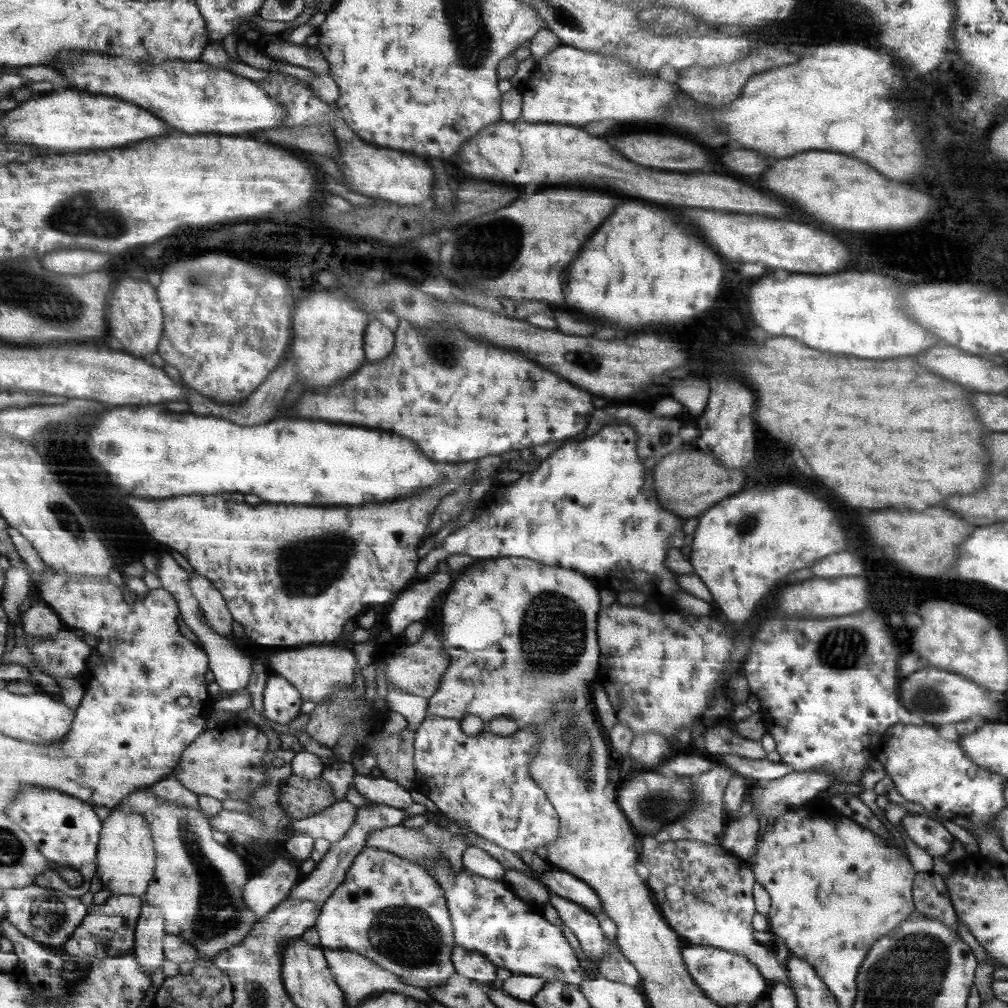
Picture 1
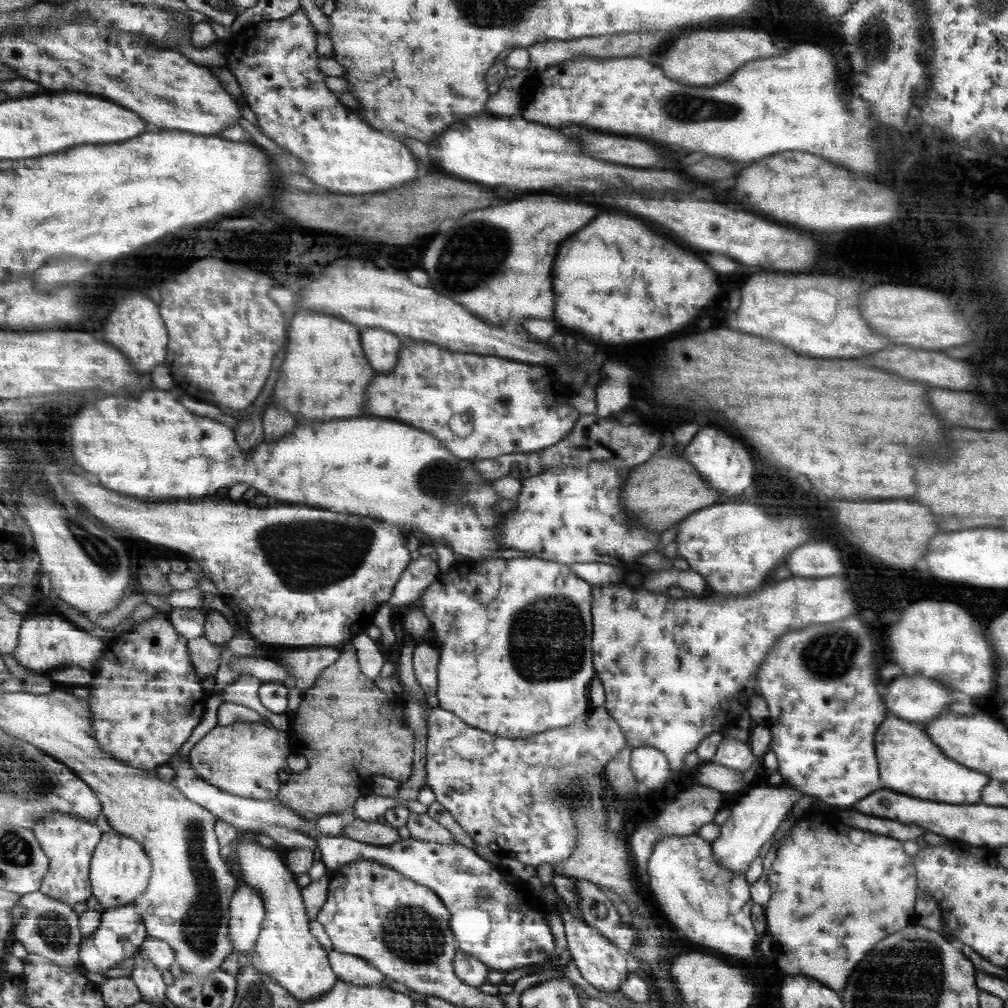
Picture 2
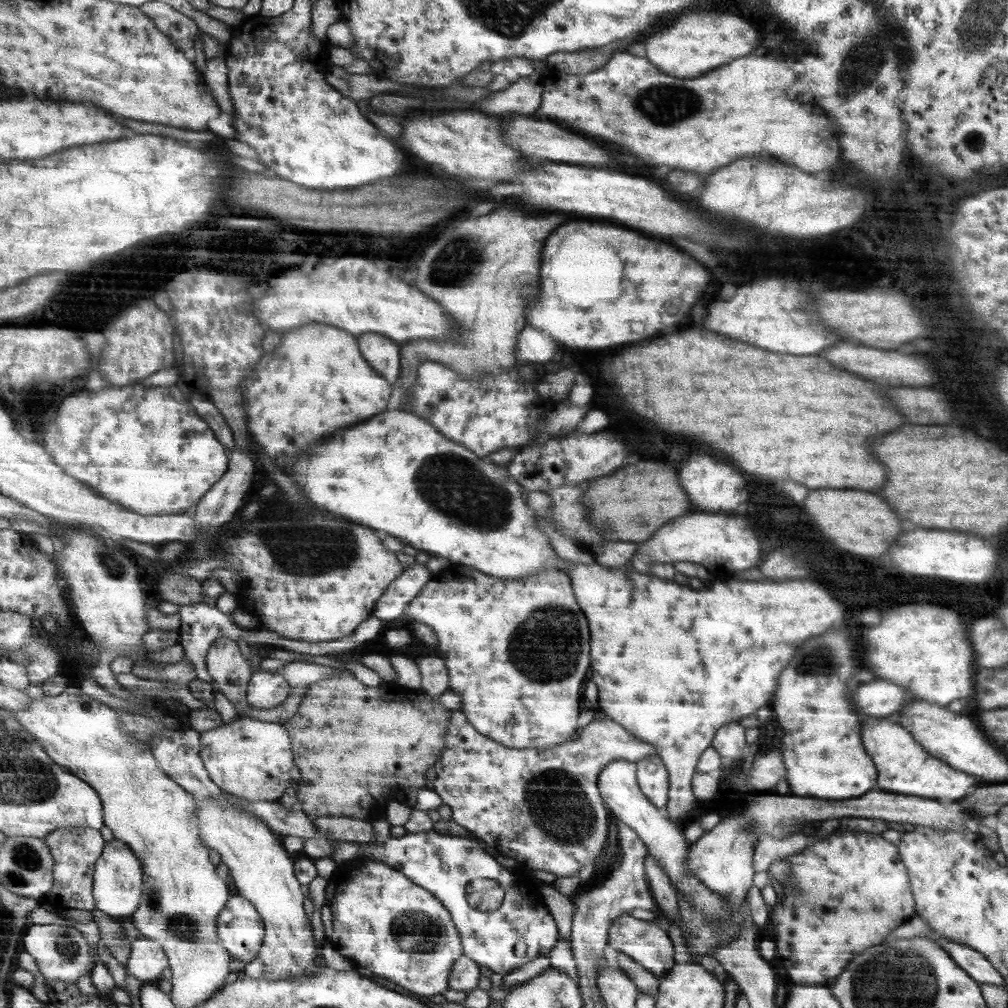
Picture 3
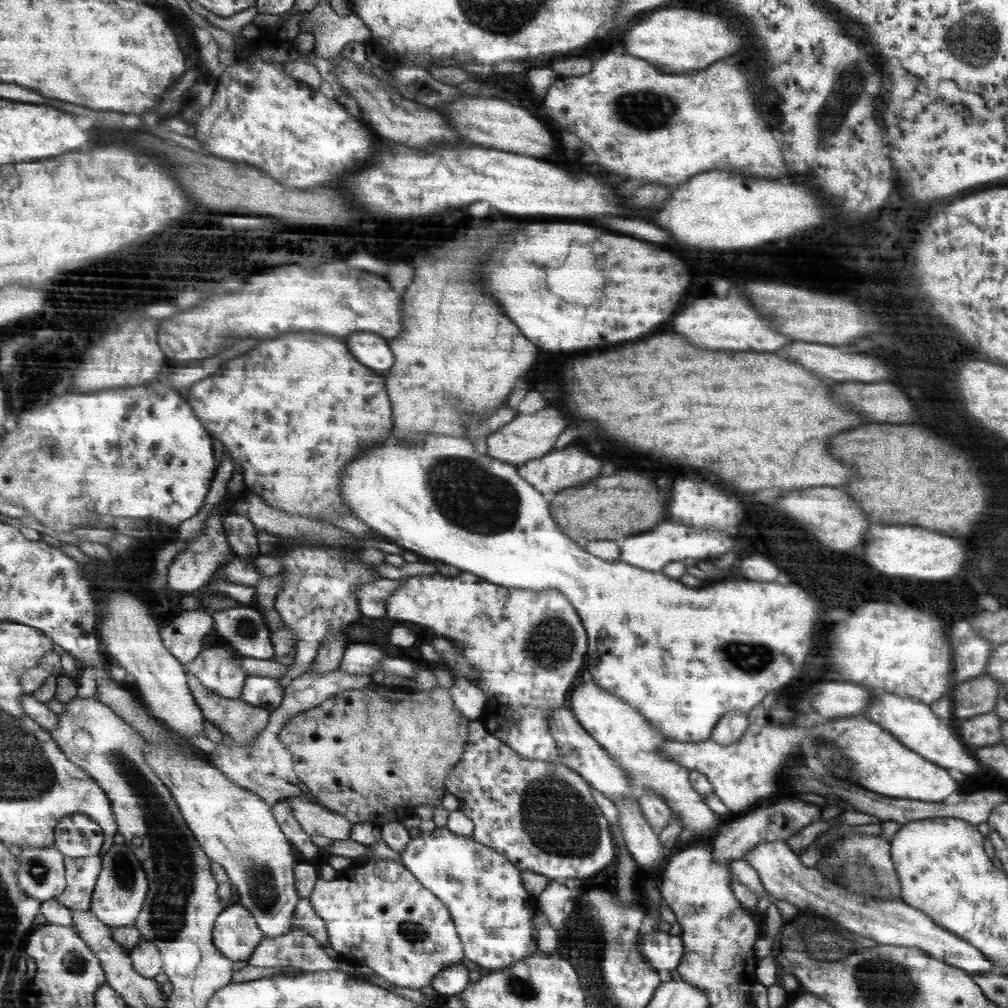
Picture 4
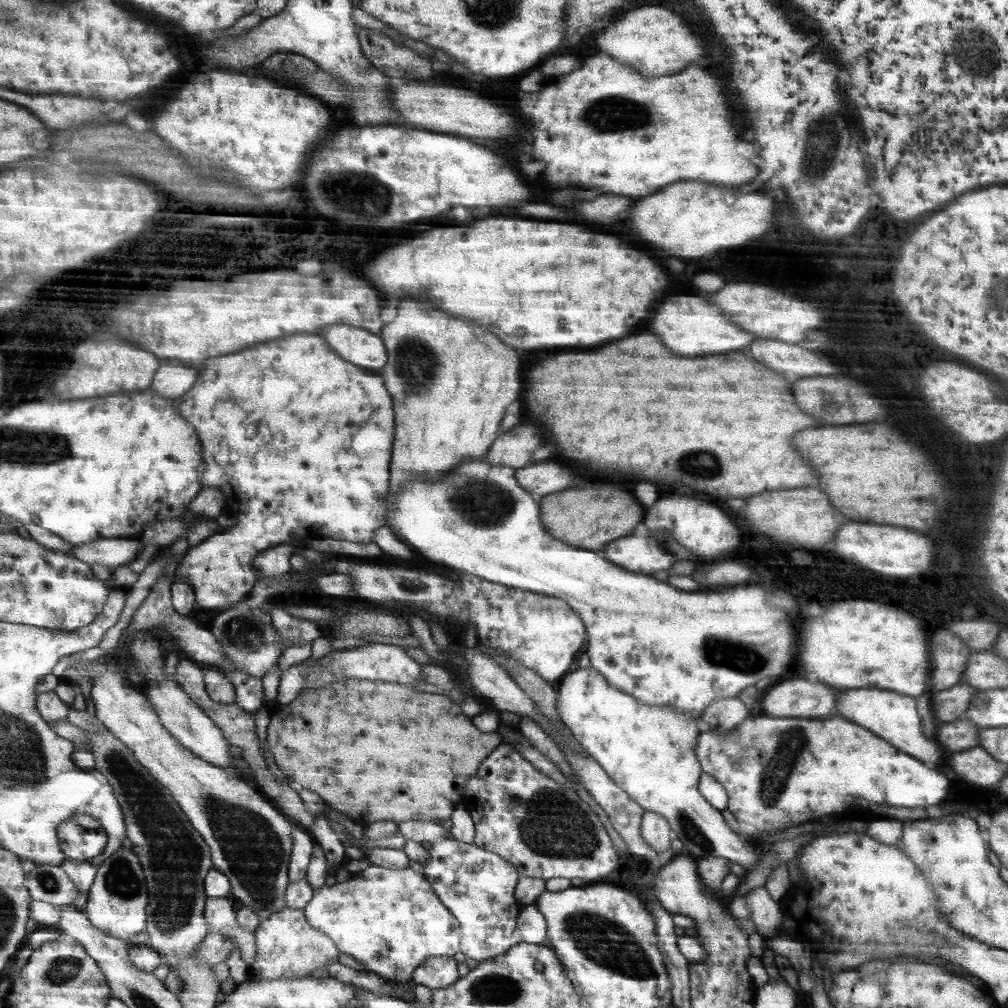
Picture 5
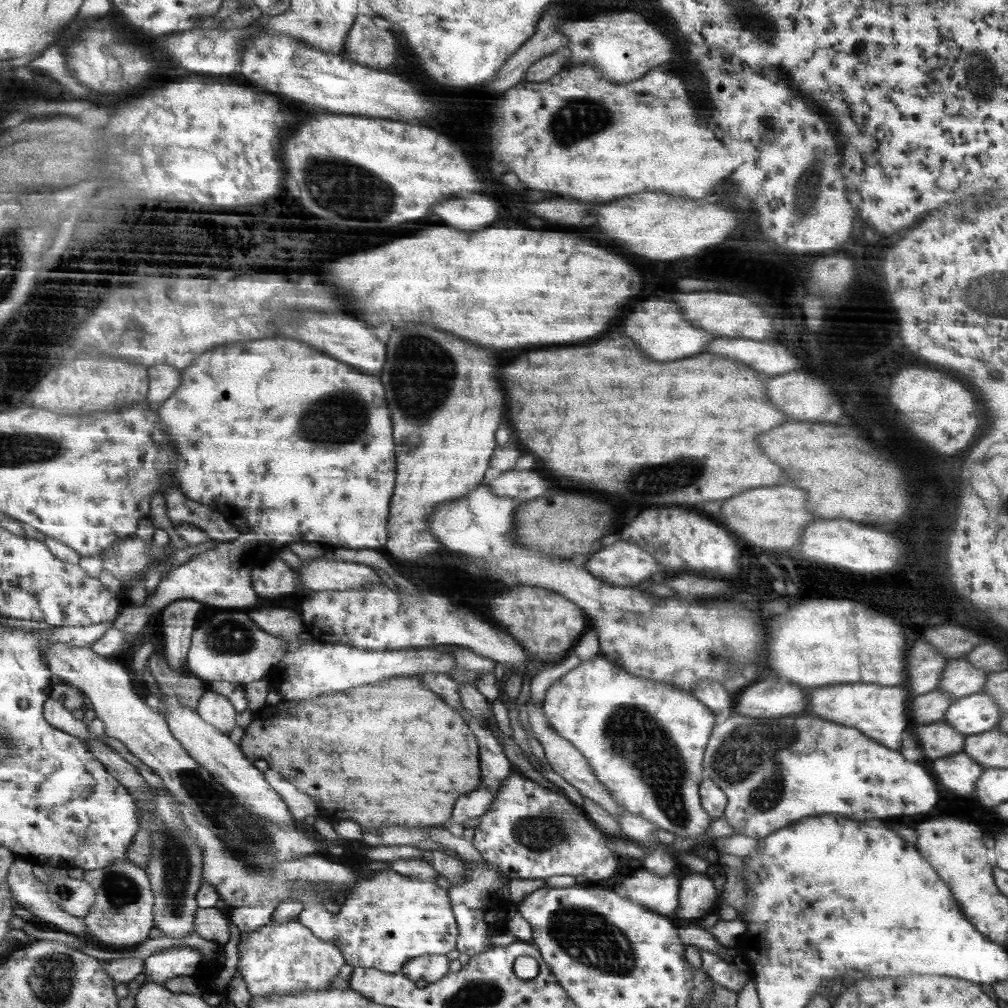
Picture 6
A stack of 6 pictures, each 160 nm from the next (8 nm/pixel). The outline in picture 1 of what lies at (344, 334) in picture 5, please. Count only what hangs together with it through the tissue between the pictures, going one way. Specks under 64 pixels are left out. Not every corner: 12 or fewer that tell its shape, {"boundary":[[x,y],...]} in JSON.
{"boundary":[[372,319],[366,357],[375,364],[396,348],[396,332]]}

